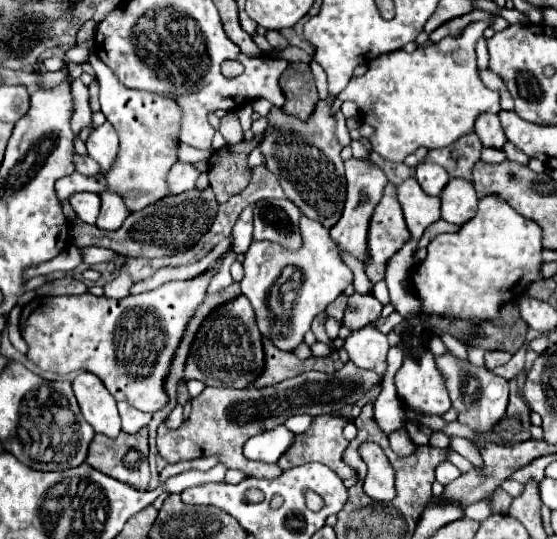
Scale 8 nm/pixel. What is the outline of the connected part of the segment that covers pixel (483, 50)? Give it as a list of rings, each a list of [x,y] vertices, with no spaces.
[[[481,38],[481,40],[477,42],[477,68],[479,68],[479,70],[487,70],[487,62],[489,62],[487,46],[485,46],[485,38]]]

